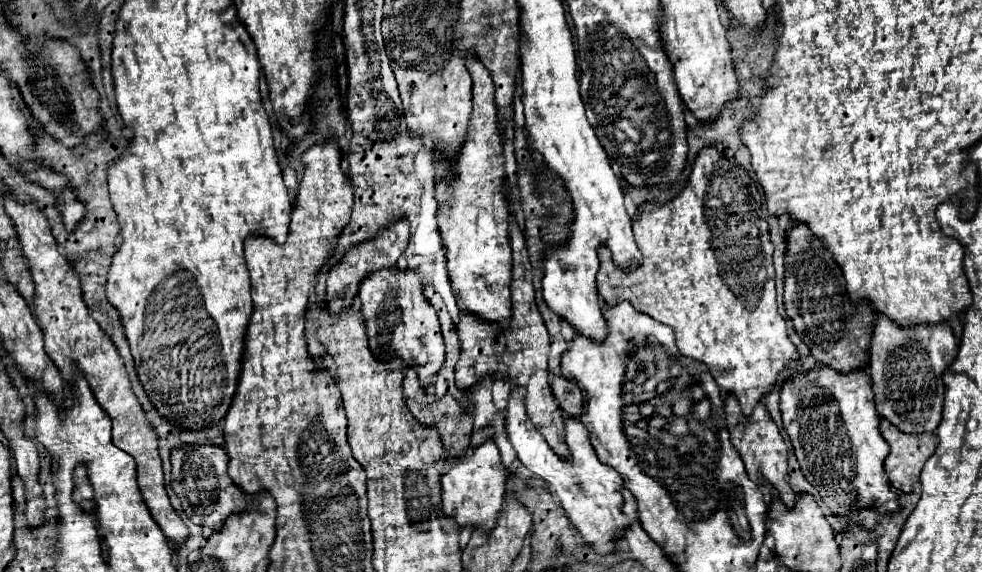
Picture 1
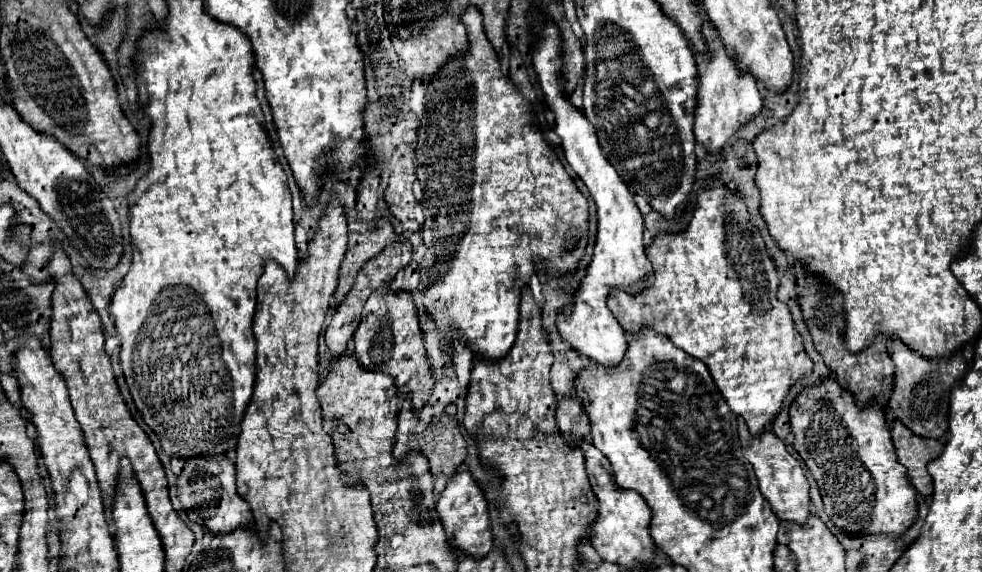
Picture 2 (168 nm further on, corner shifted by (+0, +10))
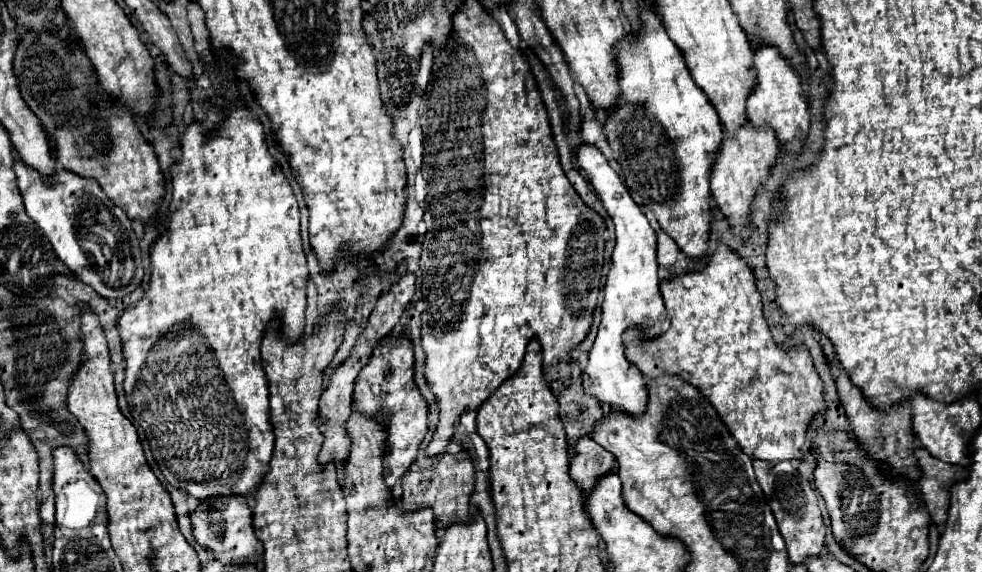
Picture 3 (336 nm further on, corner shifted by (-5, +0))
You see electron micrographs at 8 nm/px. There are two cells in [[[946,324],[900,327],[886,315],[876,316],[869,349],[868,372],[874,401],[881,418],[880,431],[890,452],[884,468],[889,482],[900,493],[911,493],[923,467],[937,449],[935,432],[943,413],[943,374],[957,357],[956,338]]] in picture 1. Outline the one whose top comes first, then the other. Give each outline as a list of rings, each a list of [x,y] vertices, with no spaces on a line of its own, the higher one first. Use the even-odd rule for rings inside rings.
[[[886,315],[876,316],[869,349],[868,372],[874,401],[882,419],[907,434],[934,434],[943,413],[943,374],[957,357],[956,338],[946,324],[900,327]]]
[[[882,418],[880,431],[890,447],[884,464],[889,482],[898,492],[911,493],[927,459],[937,449],[938,437],[935,433],[903,433]]]

